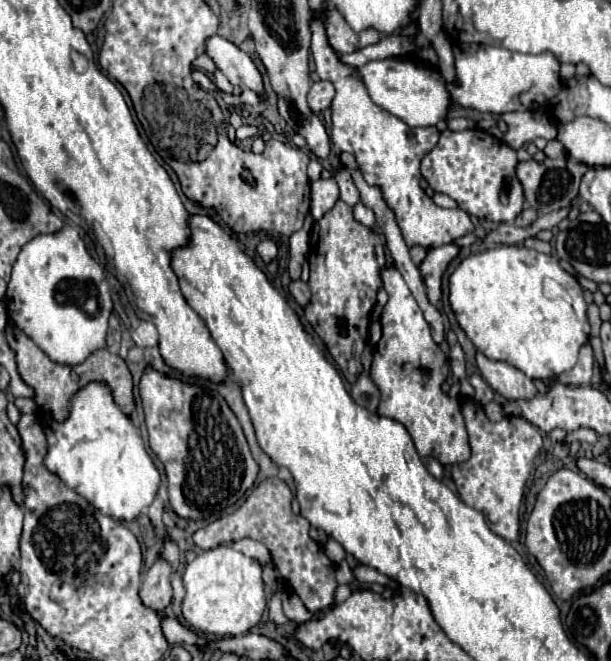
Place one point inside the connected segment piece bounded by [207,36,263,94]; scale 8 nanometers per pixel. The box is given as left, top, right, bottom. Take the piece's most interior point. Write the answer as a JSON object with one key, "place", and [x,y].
{"place":[234,63]}

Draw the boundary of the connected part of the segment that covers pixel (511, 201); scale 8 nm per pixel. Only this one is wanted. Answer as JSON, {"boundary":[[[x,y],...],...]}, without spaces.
{"boundary":[[[445,130],[441,132],[439,144],[425,154],[421,174],[435,192],[451,196],[461,210],[499,224],[513,222],[523,210],[523,188],[515,176],[517,162],[517,152],[485,130]]]}

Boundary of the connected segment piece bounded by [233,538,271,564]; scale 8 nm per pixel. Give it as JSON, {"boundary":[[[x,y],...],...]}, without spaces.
{"boundary":[[[243,538],[243,540],[237,540],[233,544],[235,550],[243,552],[245,556],[251,556],[255,560],[259,560],[261,564],[267,564],[271,560],[271,552],[267,550],[267,546],[263,542],[257,542],[257,540],[251,540],[251,538]]]}

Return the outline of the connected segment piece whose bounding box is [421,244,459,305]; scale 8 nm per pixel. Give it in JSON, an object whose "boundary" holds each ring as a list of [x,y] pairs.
{"boundary":[[[445,244],[441,248],[433,248],[427,252],[425,262],[421,264],[421,276],[427,286],[427,296],[431,304],[437,305],[441,298],[441,280],[449,266],[449,262],[459,254],[457,244]]]}

